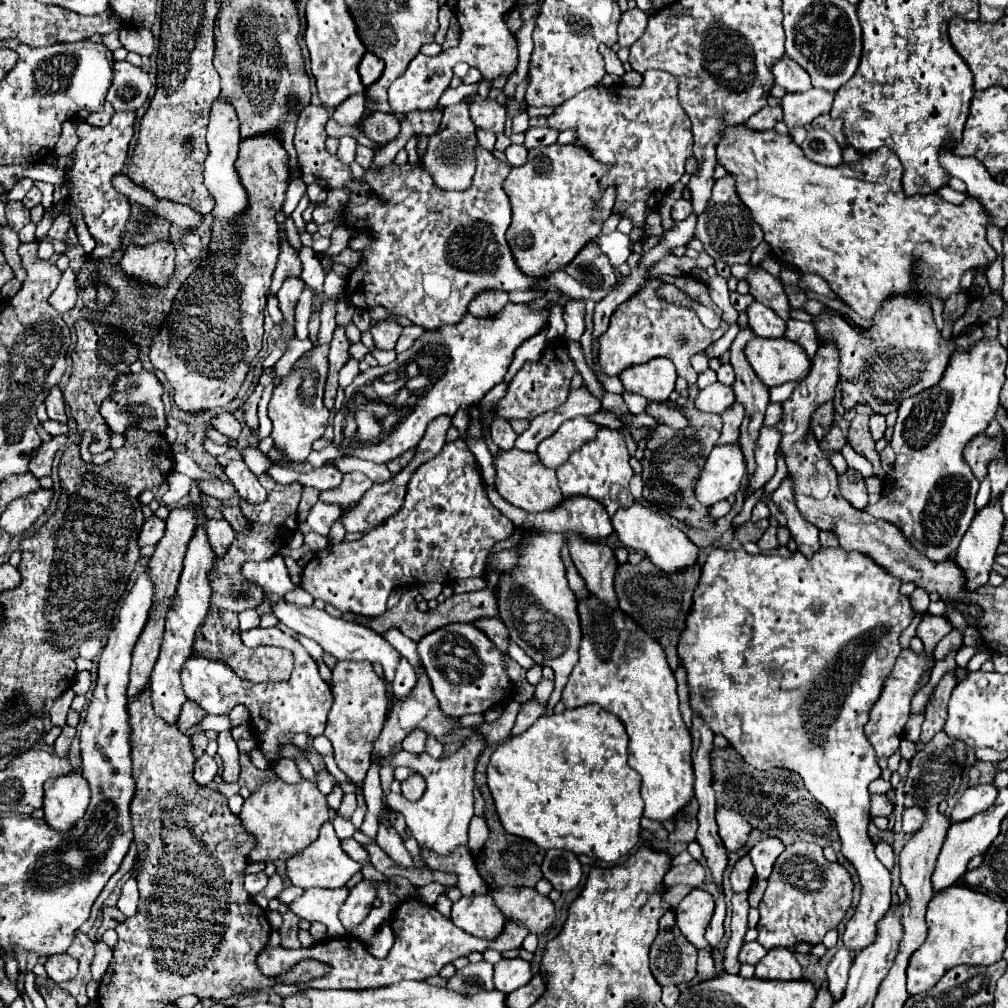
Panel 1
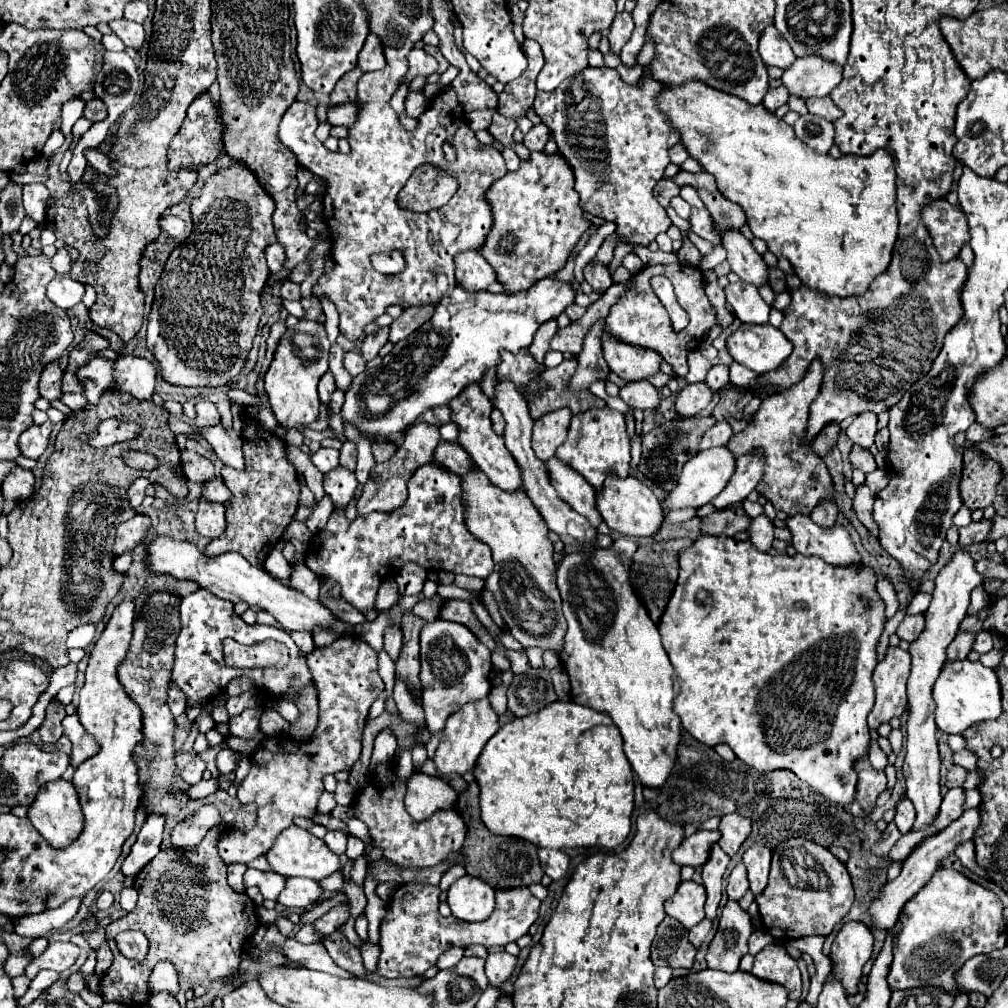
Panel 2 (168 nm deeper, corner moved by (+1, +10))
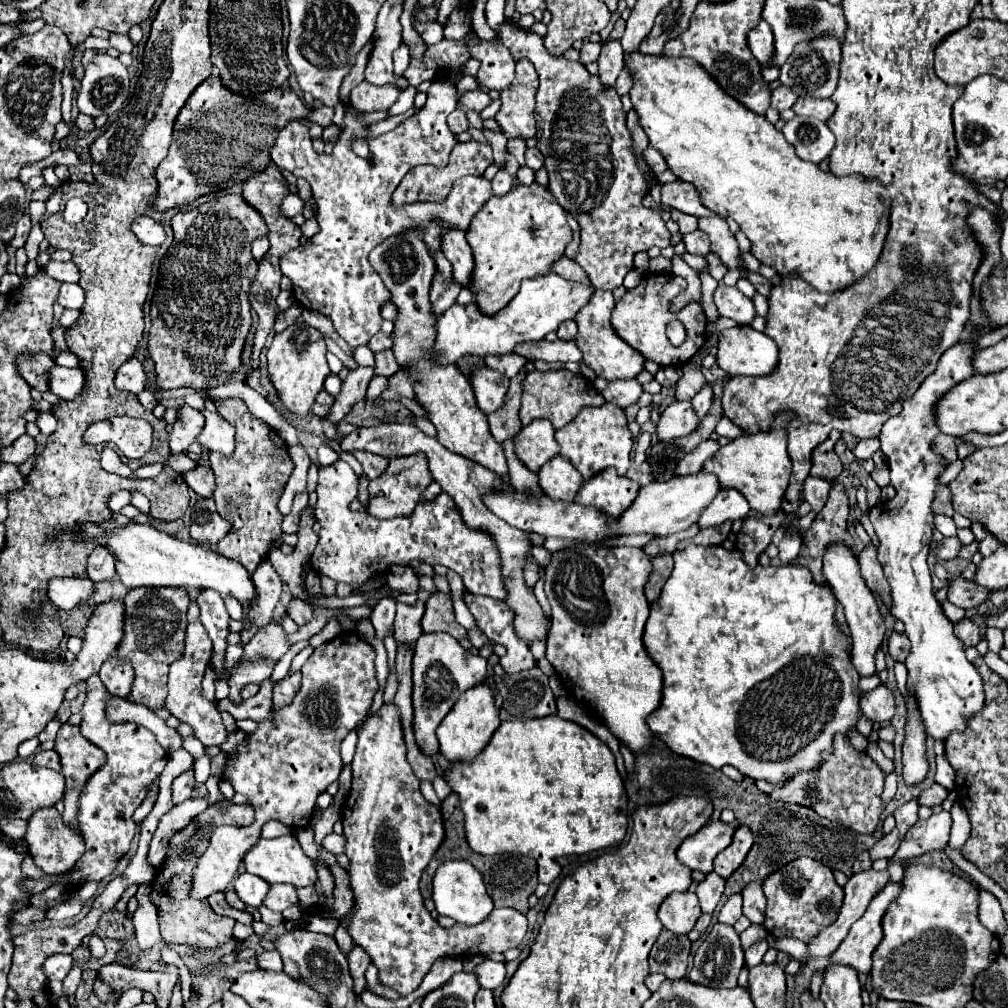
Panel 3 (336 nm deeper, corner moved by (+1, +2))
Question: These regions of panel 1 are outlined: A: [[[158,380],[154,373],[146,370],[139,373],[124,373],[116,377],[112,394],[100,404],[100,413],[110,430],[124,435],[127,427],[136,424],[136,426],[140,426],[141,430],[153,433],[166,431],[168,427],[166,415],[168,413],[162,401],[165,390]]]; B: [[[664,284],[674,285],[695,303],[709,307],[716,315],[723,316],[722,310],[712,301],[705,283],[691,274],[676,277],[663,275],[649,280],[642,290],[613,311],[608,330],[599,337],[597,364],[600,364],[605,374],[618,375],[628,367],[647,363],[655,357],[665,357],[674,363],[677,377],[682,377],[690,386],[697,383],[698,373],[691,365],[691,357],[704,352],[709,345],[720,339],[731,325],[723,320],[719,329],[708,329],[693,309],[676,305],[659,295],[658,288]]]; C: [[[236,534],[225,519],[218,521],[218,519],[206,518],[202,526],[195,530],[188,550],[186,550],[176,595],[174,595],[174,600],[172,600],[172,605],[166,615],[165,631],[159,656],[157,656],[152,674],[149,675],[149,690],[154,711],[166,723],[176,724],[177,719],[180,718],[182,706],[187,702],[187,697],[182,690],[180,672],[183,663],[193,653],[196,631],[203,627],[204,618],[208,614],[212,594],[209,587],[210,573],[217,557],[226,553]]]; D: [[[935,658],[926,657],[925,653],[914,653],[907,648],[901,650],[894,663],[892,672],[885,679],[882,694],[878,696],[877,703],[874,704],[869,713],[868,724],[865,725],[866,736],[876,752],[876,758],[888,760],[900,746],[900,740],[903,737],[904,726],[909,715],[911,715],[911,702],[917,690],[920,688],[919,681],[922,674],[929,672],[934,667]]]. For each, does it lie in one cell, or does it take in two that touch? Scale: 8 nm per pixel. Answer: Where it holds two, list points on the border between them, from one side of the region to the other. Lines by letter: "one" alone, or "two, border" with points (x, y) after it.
A: one
B: one
C: two, border (202, 524), (207, 542), (216, 558)
D: one

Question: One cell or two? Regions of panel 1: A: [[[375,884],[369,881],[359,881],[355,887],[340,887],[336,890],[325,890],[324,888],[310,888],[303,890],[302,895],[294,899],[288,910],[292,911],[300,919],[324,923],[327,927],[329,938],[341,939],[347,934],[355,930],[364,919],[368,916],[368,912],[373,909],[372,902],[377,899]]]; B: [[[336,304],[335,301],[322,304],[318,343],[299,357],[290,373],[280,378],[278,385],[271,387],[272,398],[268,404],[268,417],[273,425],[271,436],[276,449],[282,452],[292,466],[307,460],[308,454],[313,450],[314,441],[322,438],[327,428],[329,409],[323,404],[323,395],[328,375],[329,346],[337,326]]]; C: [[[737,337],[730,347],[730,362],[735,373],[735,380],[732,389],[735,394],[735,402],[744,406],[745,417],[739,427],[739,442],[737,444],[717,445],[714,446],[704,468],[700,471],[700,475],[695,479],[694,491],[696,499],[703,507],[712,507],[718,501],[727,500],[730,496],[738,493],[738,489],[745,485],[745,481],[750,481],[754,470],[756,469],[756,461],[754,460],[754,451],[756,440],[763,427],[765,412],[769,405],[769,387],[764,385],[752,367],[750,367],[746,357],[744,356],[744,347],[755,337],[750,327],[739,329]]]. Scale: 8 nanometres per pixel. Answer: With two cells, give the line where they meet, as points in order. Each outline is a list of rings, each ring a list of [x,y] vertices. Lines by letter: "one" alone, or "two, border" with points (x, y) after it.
A: two, border (349, 888), (347, 897), (338, 911), (340, 924), (347, 933)
B: one
C: two, border (738, 443), (746, 465), (745, 480)

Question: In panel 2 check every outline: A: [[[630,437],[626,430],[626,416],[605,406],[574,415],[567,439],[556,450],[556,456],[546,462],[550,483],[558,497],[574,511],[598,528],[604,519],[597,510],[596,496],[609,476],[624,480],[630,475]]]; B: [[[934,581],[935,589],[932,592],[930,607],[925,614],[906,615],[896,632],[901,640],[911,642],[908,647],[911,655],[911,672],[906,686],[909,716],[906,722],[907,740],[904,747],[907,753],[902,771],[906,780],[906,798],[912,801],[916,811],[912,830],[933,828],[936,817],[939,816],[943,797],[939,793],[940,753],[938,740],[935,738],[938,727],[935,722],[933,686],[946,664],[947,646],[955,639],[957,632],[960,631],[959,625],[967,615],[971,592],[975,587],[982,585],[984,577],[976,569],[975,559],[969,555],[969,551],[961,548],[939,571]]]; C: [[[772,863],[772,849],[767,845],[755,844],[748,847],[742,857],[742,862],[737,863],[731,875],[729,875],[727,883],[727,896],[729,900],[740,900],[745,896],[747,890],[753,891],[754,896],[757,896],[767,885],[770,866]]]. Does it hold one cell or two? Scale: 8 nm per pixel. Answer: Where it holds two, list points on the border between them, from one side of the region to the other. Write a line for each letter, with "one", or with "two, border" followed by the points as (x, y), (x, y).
A: two, border (556, 455), (564, 464), (578, 472), (597, 491)
B: two, border (925, 614), (924, 626), (917, 638), (911, 642)
C: two, border (742, 861), (746, 869), (750, 889)

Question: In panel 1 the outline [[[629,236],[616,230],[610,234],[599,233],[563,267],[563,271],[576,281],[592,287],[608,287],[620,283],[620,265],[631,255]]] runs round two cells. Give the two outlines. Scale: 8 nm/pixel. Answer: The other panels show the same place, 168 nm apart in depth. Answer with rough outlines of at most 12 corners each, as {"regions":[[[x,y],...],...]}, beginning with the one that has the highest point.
{"regions":[[[600,232],[592,242],[608,256],[620,283],[620,265],[631,255],[629,236]],[[592,241],[563,271],[592,287],[616,283],[611,261]]]}

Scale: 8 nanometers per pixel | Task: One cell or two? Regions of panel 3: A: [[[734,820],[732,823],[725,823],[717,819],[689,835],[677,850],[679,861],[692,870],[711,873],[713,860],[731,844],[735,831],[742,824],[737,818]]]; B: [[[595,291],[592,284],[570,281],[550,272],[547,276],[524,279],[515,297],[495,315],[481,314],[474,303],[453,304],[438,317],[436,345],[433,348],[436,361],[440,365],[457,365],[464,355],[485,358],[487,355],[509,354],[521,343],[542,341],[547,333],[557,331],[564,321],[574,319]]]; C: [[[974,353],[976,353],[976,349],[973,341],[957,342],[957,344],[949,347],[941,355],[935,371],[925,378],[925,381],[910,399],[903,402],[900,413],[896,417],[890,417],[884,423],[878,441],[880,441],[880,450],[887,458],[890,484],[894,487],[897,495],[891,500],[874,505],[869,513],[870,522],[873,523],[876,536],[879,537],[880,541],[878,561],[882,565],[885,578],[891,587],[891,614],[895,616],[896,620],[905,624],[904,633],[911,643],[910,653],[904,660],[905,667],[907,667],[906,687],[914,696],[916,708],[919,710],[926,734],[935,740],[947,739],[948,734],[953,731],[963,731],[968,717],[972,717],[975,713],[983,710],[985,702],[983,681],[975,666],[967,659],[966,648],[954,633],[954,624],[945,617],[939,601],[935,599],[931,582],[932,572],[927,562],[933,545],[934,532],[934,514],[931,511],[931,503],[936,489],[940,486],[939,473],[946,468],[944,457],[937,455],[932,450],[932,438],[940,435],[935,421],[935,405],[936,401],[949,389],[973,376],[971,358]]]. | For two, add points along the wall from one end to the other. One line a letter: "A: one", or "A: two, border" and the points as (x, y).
A: one
B: one
C: one

